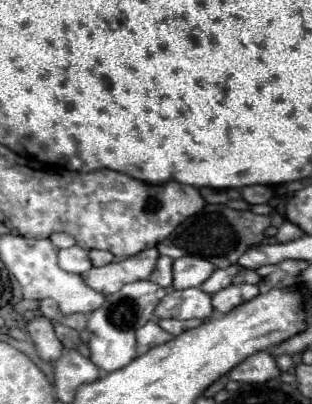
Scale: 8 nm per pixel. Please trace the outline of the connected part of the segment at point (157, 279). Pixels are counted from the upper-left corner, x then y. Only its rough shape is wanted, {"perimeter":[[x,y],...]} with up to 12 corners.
{"perimeter":[[159,257],[151,281],[171,287],[173,259]]}

